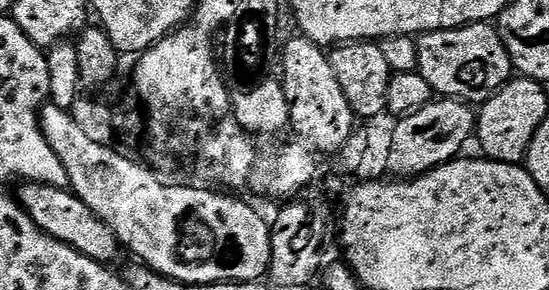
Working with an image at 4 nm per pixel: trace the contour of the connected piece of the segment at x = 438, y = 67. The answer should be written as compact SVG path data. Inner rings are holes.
M492 23L425 33L417 40L416 46L419 75L430 85L432 93L441 98L479 107L514 76L512 59L500 37L500 30Z

